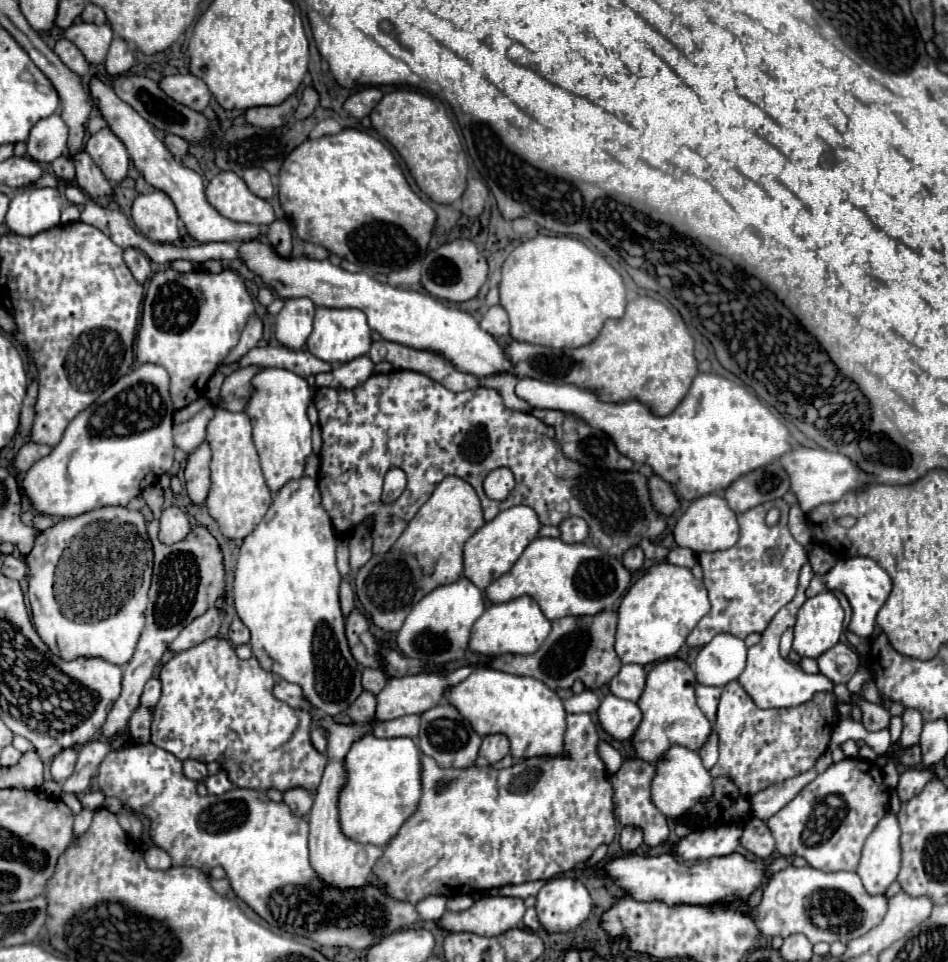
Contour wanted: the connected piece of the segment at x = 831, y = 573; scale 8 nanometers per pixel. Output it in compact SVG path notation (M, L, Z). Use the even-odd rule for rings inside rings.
M856 556L856 558L838 560L826 574L814 574L808 592L824 592L824 590L840 590L848 598L852 606L852 618L850 618L848 630L858 636L868 638L874 632L876 614L892 590L892 580L886 574L886 570L880 568L872 558Z

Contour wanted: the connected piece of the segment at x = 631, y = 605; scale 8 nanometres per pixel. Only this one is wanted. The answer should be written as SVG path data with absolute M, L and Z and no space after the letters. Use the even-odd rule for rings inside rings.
M666 560L656 562L638 578L618 608L616 654L622 664L652 664L672 658L686 642L694 626L710 612L708 592L702 580L696 580L688 568L674 566Z

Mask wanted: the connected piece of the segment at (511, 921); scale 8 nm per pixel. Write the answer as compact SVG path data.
M488 896L472 904L464 912L444 912L440 926L450 932L474 932L474 934L502 934L522 922L526 912L522 898Z

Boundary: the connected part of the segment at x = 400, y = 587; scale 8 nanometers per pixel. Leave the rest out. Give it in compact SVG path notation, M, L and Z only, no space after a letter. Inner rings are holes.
M446 476L394 546L386 554L374 554L356 574L356 596L374 626L398 632L410 608L420 598L436 586L456 582L464 568L464 542L482 526L482 508L474 488L458 476Z

